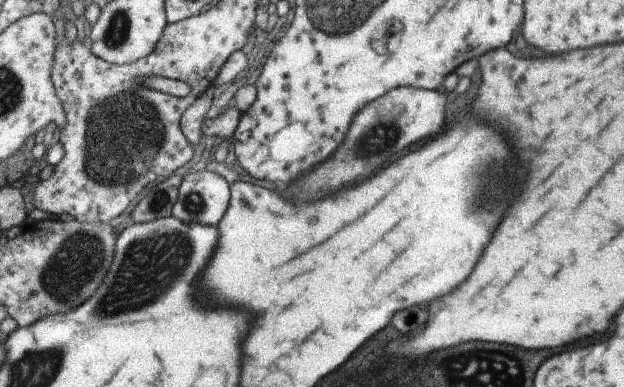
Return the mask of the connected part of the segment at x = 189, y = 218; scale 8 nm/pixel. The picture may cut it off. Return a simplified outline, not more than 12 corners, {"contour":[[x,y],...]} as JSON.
{"contour":[[190,171],[173,217],[218,225],[230,207],[228,181]]}

